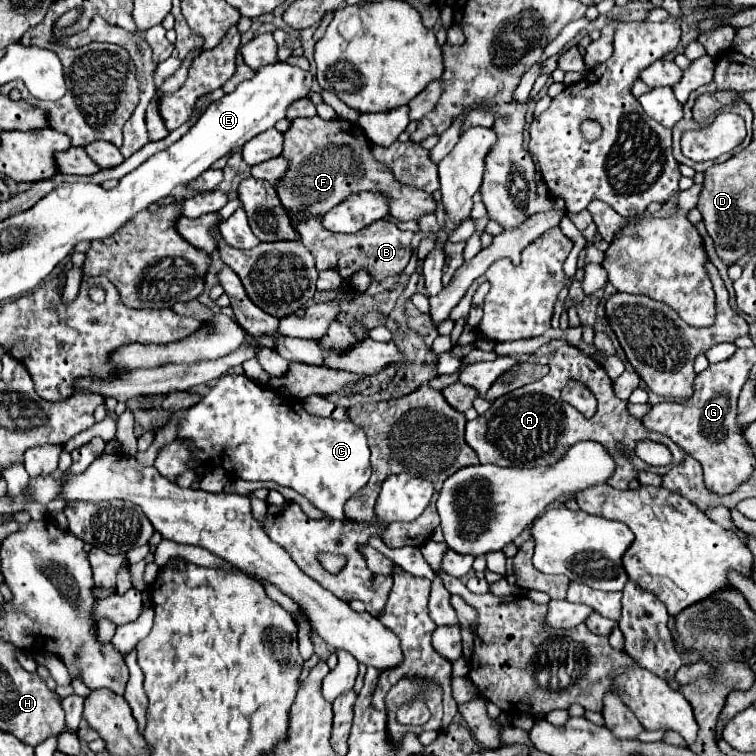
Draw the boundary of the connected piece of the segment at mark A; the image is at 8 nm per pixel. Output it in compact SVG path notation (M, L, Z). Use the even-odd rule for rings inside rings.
M570 344L560 346L552 358L550 358L550 372L528 386L522 386L506 396L500 396L498 400L492 402L490 410L484 416L478 416L476 420L466 424L466 442L476 450L478 458L482 464L496 464L496 466L512 466L512 468L534 468L534 466L548 466L556 464L568 452L568 448L580 440L594 440L608 448L608 454L616 460L616 472L610 476L606 482L614 486L616 490L628 488L630 480L638 476L640 470L650 470L656 474L664 474L664 466L648 466L644 460L634 456L636 442L650 438L656 442L662 442L668 446L672 452L672 466L678 466L684 458L686 452L676 446L672 440L666 440L662 434L652 434L648 432L640 420L628 414L626 402L618 400L612 388L612 380L604 372L602 366L598 366L592 358L584 356L580 350L576 350ZM580 378L582 384L596 396L598 400L598 412L594 418L584 418L578 414L572 406L566 406L560 398L560 386L566 386L568 380ZM618 444L626 444L630 452L630 460L622 456L618 450Z

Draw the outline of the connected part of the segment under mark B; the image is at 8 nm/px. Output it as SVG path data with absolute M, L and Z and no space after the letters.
M310 218L304 224L298 224L298 234L302 244L312 252L316 258L316 270L336 270L342 278L348 278L350 274L356 274L358 270L366 270L372 276L372 282L382 282L388 276L402 274L404 268L410 262L410 242L412 232L402 232L396 228L390 220L376 220L368 228L364 228L358 234L334 234L328 232L320 218Z

